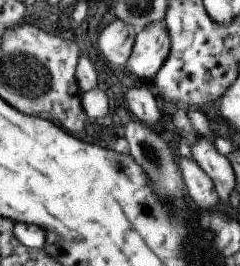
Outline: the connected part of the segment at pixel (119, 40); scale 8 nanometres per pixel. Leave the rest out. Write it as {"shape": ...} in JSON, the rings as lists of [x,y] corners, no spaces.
{"shape":[[[116,19],[100,31],[98,48],[114,66],[125,66],[130,60],[136,35],[134,26]]]}

